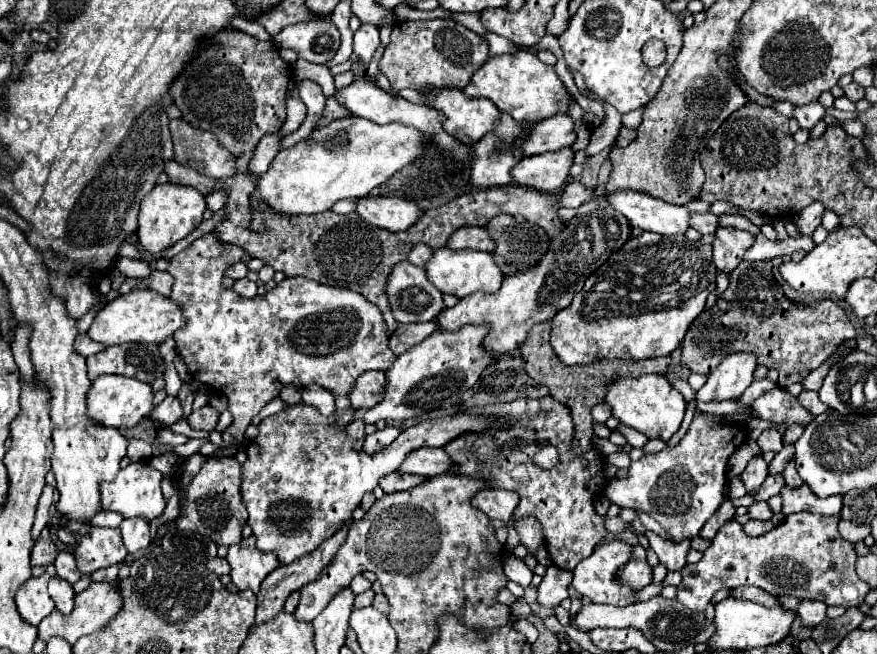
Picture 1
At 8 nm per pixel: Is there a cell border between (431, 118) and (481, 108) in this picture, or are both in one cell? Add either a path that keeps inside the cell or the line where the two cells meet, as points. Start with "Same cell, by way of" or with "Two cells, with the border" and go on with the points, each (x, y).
Two cells, with the border (429, 105), (442, 113), (442, 126), (449, 135), (452, 135), (457, 141), (471, 146)

